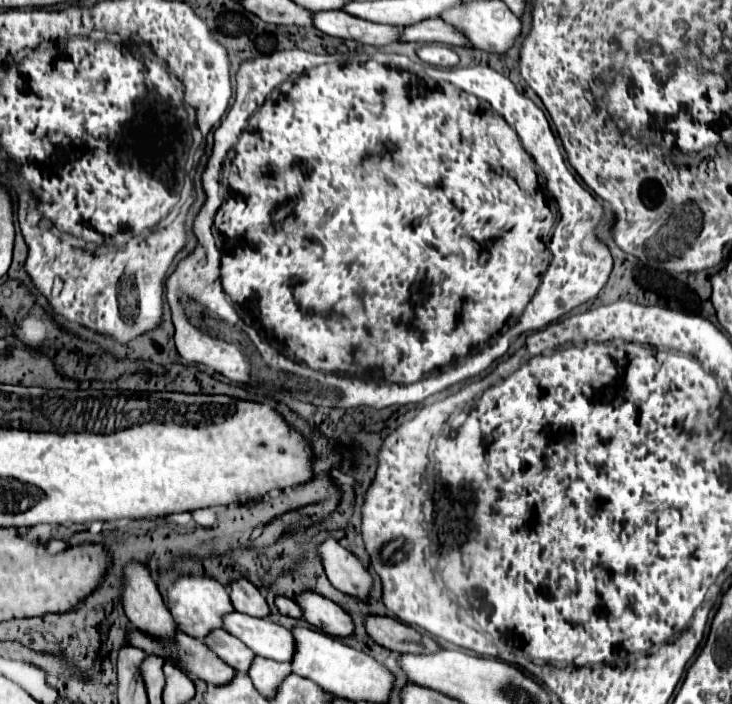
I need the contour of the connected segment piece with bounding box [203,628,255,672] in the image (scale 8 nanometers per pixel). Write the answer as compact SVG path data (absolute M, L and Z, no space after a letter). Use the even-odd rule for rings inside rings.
M215 628L213 632L209 632L203 642L231 668L235 668L237 672L247 672L251 660L253 660L253 652L235 636L227 634L221 628Z

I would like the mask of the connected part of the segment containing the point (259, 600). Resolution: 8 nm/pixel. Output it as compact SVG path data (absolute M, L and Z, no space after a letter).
M237 578L229 582L229 598L237 612L257 616L257 618L265 618L269 614L269 606L261 596L259 588L253 586L247 578Z

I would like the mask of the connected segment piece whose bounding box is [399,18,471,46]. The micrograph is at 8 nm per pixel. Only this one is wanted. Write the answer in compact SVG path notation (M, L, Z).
M429 18L429 20L421 20L417 24L409 24L403 26L401 42L443 42L443 44L451 44L451 46L471 46L469 40L461 40L461 36L457 36L457 32L453 32L453 28L449 28L449 24L445 24L441 18Z

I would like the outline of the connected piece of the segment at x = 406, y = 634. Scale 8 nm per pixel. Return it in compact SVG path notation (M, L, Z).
M367 614L363 616L363 626L371 640L393 652L433 652L433 648L439 648L429 636L423 636L389 616Z

